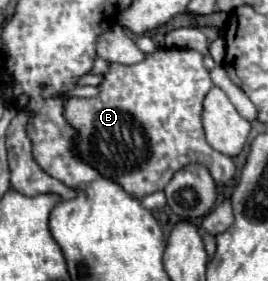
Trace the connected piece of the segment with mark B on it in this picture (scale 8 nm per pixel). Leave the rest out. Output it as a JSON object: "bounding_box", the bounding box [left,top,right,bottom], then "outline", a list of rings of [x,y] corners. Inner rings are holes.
{"bounding_box":[64,48,236,198],"outline":[[[158,48],[154,54],[148,54],[144,62],[134,66],[112,64],[104,74],[100,94],[96,98],[70,98],[64,110],[64,116],[78,130],[78,150],[80,156],[100,170],[100,174],[118,182],[126,192],[136,198],[144,198],[156,190],[164,190],[170,178],[184,168],[186,164],[198,162],[210,168],[212,178],[218,186],[224,186],[236,174],[236,164],[232,156],[216,152],[204,138],[200,112],[204,94],[212,88],[208,70],[202,64],[202,54],[196,50],[178,50],[178,48]]]}

